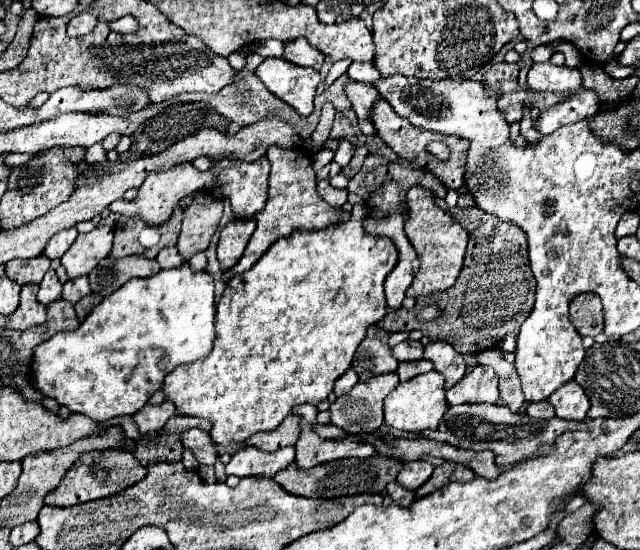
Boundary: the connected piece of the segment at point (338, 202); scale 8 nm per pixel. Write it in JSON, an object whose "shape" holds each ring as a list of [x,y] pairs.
{"shape":[[[323,178],[317,182],[317,190],[319,190],[319,196],[329,202],[331,206],[343,206],[347,202],[347,190],[337,190],[329,184],[329,178]]]}

